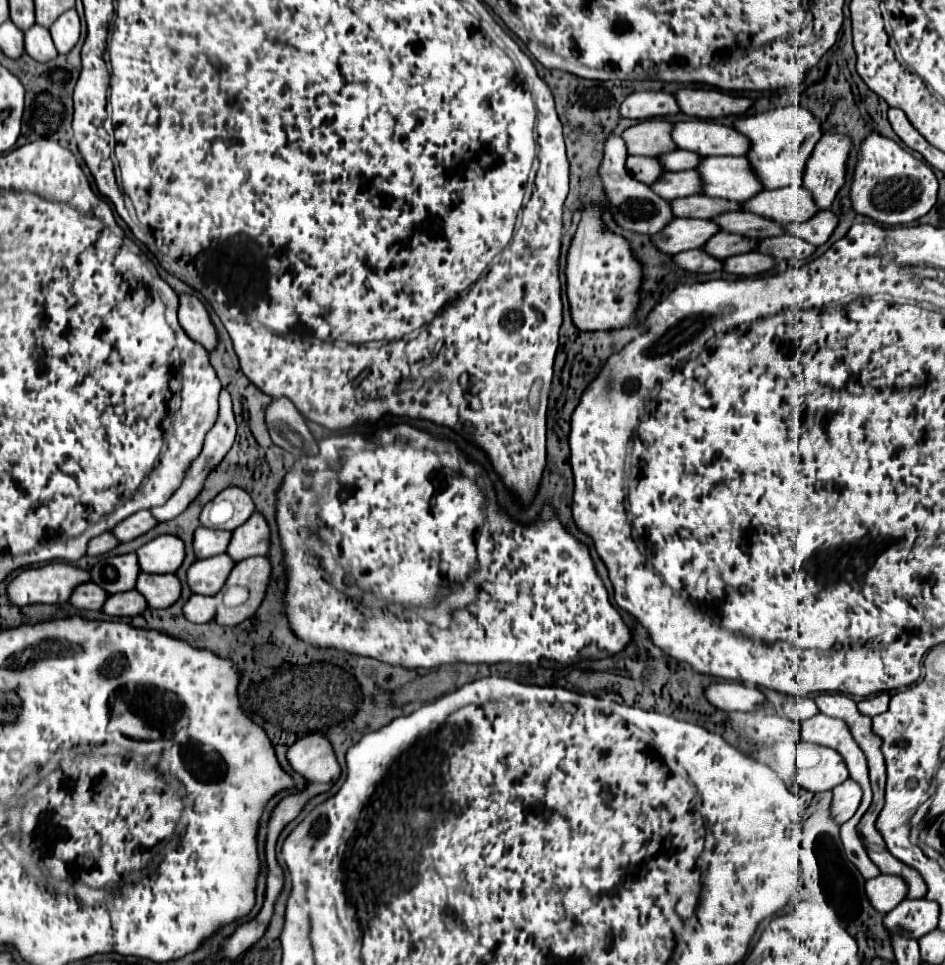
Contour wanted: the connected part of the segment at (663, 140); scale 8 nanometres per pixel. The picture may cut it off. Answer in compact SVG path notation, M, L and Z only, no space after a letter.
M655 118L655 120L639 122L637 126L625 130L621 136L627 142L629 154L661 156L677 150L675 142L671 140L671 128L673 128L671 122Z

